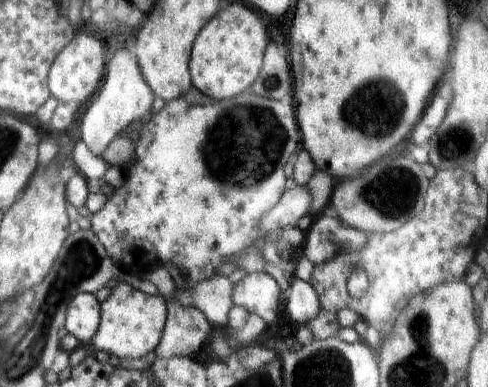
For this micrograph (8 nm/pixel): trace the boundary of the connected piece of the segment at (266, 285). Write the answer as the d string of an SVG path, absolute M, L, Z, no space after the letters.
M263 271L248 272L242 281L232 287L233 305L244 307L249 314L258 315L268 324L278 319L279 297L278 283Z

